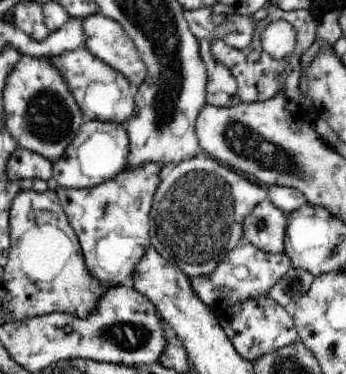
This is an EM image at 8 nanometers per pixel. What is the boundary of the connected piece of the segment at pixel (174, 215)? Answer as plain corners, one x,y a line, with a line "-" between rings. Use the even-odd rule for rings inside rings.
194,155
173,166
161,175
154,192
154,201
149,212
151,218
151,246
160,250
170,250
174,264
189,276
210,274
218,262
232,248
242,243
242,220
260,202
268,199
266,186
250,180
245,174
238,174
216,158

